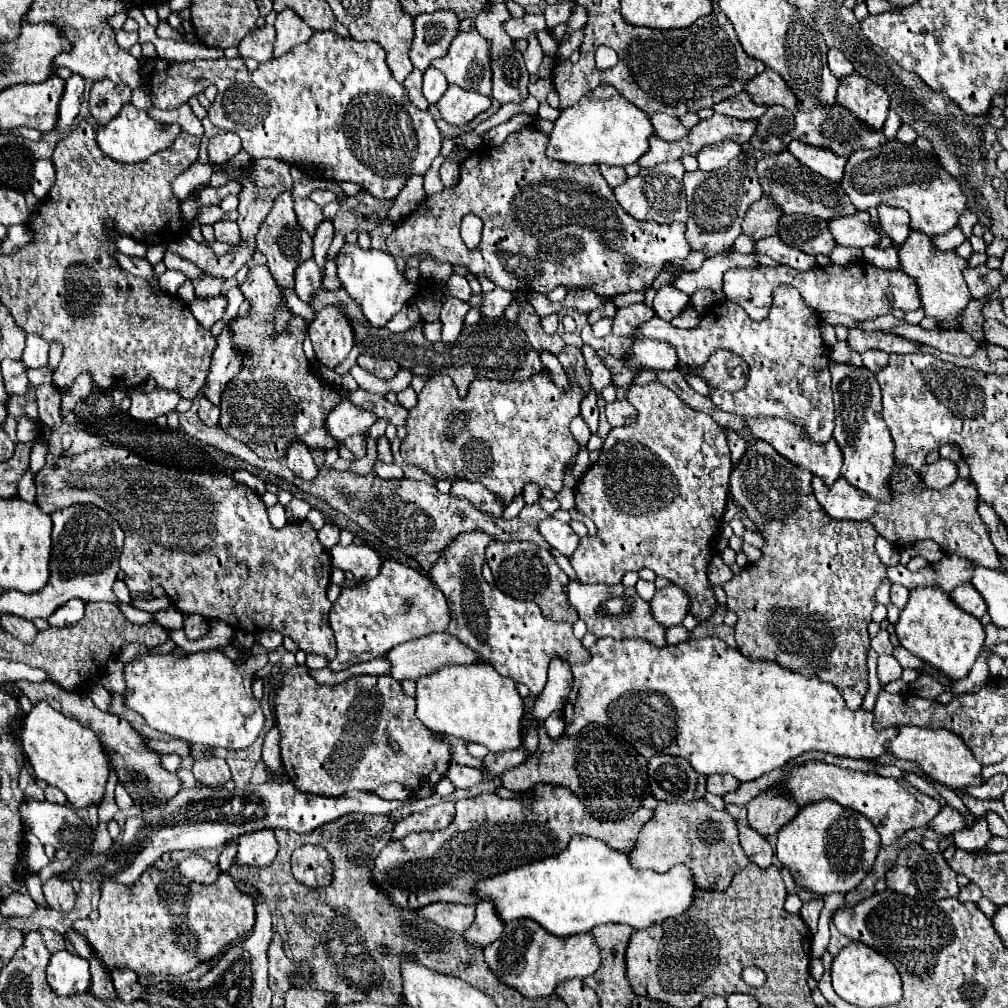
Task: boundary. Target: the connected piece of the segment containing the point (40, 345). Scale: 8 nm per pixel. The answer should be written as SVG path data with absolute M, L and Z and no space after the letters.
M27 335L27 345L23 349L21 361L31 369L47 367L49 361L49 343L39 335Z

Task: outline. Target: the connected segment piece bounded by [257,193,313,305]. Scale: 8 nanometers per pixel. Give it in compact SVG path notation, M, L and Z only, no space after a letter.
M283 193L281 197L277 197L271 213L267 215L267 219L263 221L263 225L259 227L259 233L257 233L257 249L267 257L269 271L273 273L273 277L275 277L275 281L279 285L281 301L285 305L287 305L285 289L293 289L293 271L297 269L297 263L303 263L305 259L313 259L311 243L313 241L309 239L309 235L297 225L291 193Z

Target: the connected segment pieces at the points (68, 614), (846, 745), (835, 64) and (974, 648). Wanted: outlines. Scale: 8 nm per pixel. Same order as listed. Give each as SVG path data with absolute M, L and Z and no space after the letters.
M71 599L69 603L61 605L61 607L47 619L47 623L53 625L53 627L65 627L65 625L77 623L77 621L83 617L83 611L85 611L85 603L81 603L79 599Z
M601 637L591 649L591 661L583 663L583 665L573 665L573 687L567 699L567 705L563 709L563 717L565 717L565 733L567 735L575 735L577 731L581 731L585 725L589 723L601 723L607 725L611 729L615 729L625 741L629 741L643 757L651 759L657 753L665 753L665 755L679 755L691 761L691 765L695 767L695 771L699 771L701 775L713 775L713 773L731 773L733 777L737 777L741 783L743 781L753 781L777 767L783 767L785 763L789 763L791 759L795 759L801 753L807 751L825 751L831 755L841 755L841 757L853 757L853 759L875 759L887 753L887 743L895 739L897 731L895 727L887 727L885 731L875 731L873 727L873 713L871 711L863 711L863 709L855 709L851 711L841 693L837 691L837 687L833 687L833 683L825 683L819 679L809 679L803 677L801 673L793 673L793 671L785 671L779 663L773 661L761 661L761 659L749 659L745 655L739 653L739 649L727 647L725 641L717 639L717 637L707 637L707 639L691 639L679 645L669 645L663 649L657 649L653 643L645 641L645 639L611 639L611 637Z
M829 49L829 69L835 77L847 77L853 73L853 65L851 61L845 57L843 51L839 49Z
M919 587L909 593L909 603L901 611L895 633L907 651L941 669L951 679L963 679L969 673L985 641L985 631L979 619L963 613L961 607L949 599L949 593L939 587Z

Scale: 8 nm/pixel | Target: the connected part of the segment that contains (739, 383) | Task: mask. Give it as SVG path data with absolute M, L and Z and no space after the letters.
M719 349L703 365L701 375L717 389L739 391L749 379L749 365L735 353Z

